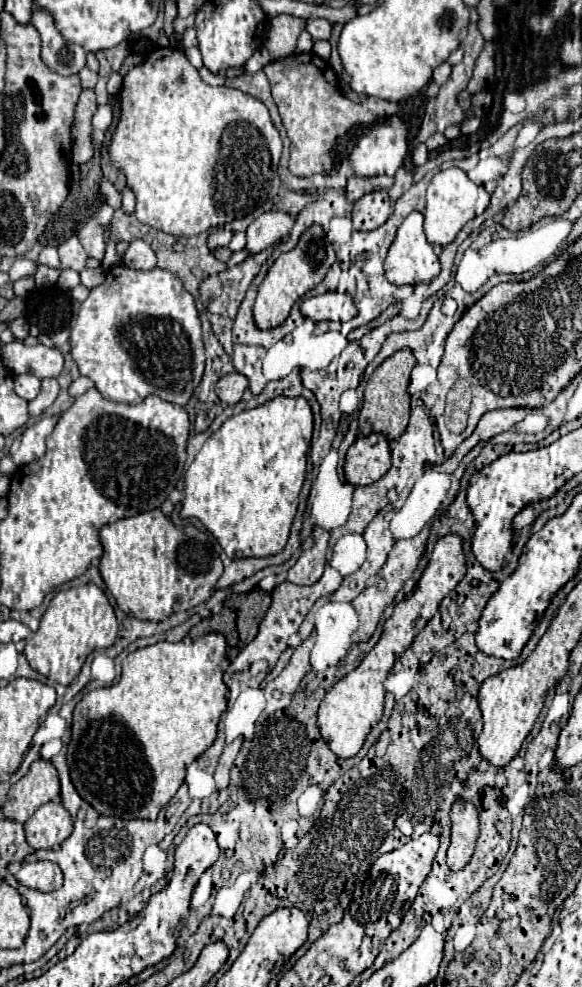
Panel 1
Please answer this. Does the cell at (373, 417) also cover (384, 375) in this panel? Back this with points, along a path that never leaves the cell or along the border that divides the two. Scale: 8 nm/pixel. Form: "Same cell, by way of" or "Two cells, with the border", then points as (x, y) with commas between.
Same cell, by way of (375, 402)

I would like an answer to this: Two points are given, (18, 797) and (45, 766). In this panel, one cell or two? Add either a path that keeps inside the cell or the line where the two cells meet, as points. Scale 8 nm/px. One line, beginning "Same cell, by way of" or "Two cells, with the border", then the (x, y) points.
Same cell, by way of (29, 781)

